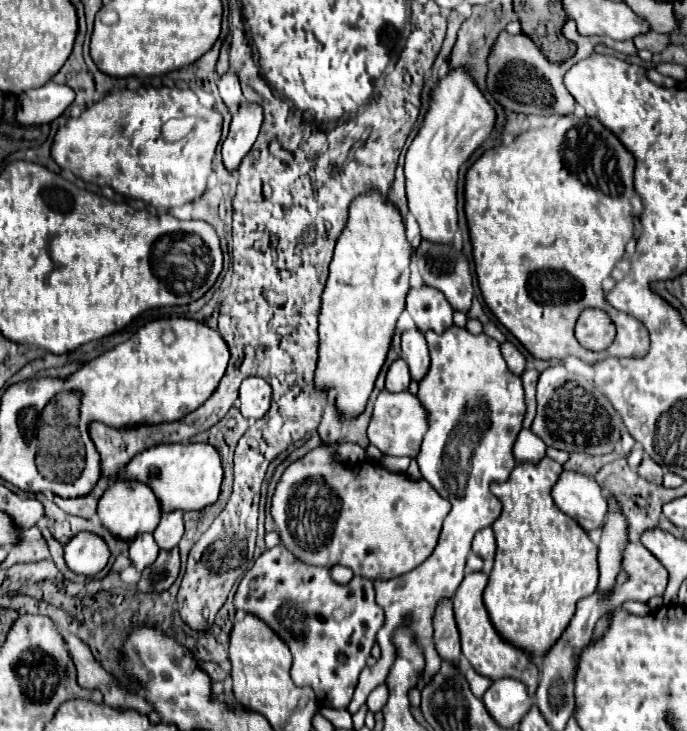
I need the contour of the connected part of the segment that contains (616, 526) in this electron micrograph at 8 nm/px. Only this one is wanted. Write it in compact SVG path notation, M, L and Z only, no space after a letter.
M612 502L608 508L606 524L602 528L598 562L600 562L600 592L608 592L616 584L616 574L622 570L620 560L626 546L626 520Z

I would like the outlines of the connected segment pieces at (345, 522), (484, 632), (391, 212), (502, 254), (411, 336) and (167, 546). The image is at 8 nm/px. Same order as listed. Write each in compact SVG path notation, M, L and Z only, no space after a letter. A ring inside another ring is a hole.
M322 446L286 468L272 496L272 518L282 536L282 544L288 546L296 558L326 568L344 564L352 568L354 574L370 580L394 578L422 564L432 554L448 512L448 500L444 500L424 478L412 480L406 474L392 474L382 464L368 460L360 464L342 464L338 456L332 460L330 452Z
M472 572L466 574L460 588L456 590L456 596L452 600L454 604L454 616L456 616L456 626L460 630L460 642L462 642L462 654L468 658L468 662L472 664L472 668L480 674L486 676L490 680L500 680L500 678L516 678L520 682L526 684L528 694L534 696L536 688L538 688L538 676L540 670L536 666L536 662L526 656L522 650L514 648L512 644L504 644L504 640L500 640L498 632L492 628L492 622L488 618L488 612L484 608L482 602L482 592L486 588L488 576L484 572Z
M364 192L350 204L348 222L336 240L330 274L322 292L318 316L318 364L314 384L318 392L334 392L334 406L342 420L358 418L384 366L396 320L404 310L410 278L410 244L400 210L380 192Z
M570 116L560 118L562 122L554 124L552 128L538 128L538 130L528 130L522 132L512 144L500 144L494 146L490 150L486 150L466 172L466 182L464 182L464 212L466 212L466 222L468 222L468 232L470 232L470 242L472 242L472 258L474 258L474 268L476 268L476 276L478 276L478 286L482 292L482 298L486 300L486 306L490 308L490 312L498 318L498 322L508 328L518 342L534 356L540 360L562 360L566 356L576 356L588 364L594 364L598 360L604 360L608 356L618 356L618 358L636 358L636 356L644 356L650 348L650 340L648 340L648 330L644 328L644 324L640 324L636 318L614 310L610 304L606 304L604 300L604 290L602 290L602 280L610 276L614 264L624 256L624 246L626 242L632 238L632 230L634 230L634 218L630 214L632 206L630 206L630 196L634 194L634 184L632 184L632 174L634 174L634 156L622 146L622 142L608 130L604 128L596 118L584 118L584 124L572 124ZM588 308L598 308L604 310L610 320L616 326L616 338L614 342L602 350L602 352L592 352L586 350L578 344L576 336L574 336L574 324L578 320L578 316L588 310Z
M416 328L406 330L402 334L402 358L406 360L414 382L420 382L428 374L428 364L430 364L428 346L424 334L418 332Z
M166 512L160 518L158 528L154 530L154 540L162 550L172 550L178 546L180 538L184 534L184 522L182 522L182 512Z

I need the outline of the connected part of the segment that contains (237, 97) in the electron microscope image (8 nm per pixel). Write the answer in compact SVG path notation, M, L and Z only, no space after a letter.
M228 70L228 72L224 72L224 74L220 76L220 80L218 80L218 90L220 90L222 100L226 102L226 106L228 106L232 112L240 106L240 102L244 102L244 96L242 96L242 90L240 90L240 80L238 80L236 72L232 72L232 70Z

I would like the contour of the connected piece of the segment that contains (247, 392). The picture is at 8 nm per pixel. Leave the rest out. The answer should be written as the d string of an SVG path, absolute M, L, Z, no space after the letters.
M246 378L240 386L240 412L248 420L262 418L270 408L272 388L262 378Z

